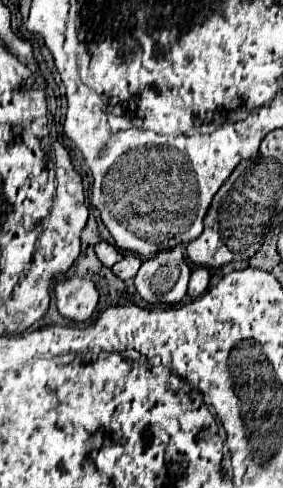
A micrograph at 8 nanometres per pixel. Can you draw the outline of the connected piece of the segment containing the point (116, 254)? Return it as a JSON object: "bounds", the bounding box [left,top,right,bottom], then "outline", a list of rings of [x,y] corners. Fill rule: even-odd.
{"bounds":[95,241,123,267],"outline":[[[99,241],[99,243],[95,245],[95,253],[97,253],[99,261],[101,261],[105,267],[113,267],[117,261],[123,259],[123,253],[121,253],[115,245],[111,245],[111,243],[107,243],[107,241]]]}

